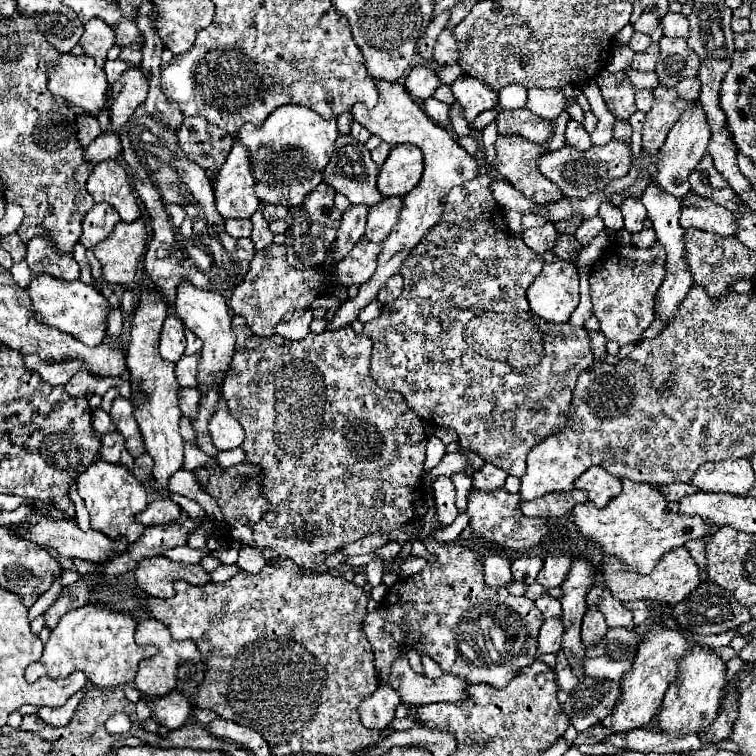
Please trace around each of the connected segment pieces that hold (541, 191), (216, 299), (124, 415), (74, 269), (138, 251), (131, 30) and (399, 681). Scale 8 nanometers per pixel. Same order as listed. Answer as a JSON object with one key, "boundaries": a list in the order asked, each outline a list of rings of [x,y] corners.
{"boundaries":[[[[563,113],[563,115],[559,115],[557,119],[551,121],[551,123],[555,123],[555,135],[553,135],[543,147],[539,147],[539,145],[535,145],[535,143],[527,143],[523,137],[517,137],[517,135],[507,135],[507,137],[499,135],[497,141],[495,141],[497,159],[495,159],[495,165],[493,165],[493,167],[497,169],[497,173],[499,173],[507,183],[511,183],[517,191],[521,191],[525,197],[533,199],[535,203],[541,203],[541,205],[543,205],[543,203],[557,203],[559,199],[563,199],[563,193],[559,191],[559,187],[555,187],[555,183],[547,181],[547,179],[539,173],[539,169],[537,169],[537,159],[539,159],[543,153],[553,151],[553,149],[561,149],[561,147],[565,145],[565,135],[563,135],[563,131],[565,131],[567,119],[571,119],[569,113]]],[[[183,281],[177,289],[175,311],[177,311],[177,317],[183,321],[183,325],[191,329],[203,341],[197,391],[201,397],[205,397],[209,389],[221,389],[225,371],[229,369],[233,353],[235,353],[235,335],[231,331],[231,317],[227,311],[227,303],[219,293],[197,289],[189,281]]],[[[119,395],[113,401],[113,407],[111,407],[111,419],[113,419],[115,429],[125,437],[127,451],[133,457],[143,455],[145,453],[145,447],[143,447],[143,441],[141,441],[141,431],[139,431],[139,425],[135,421],[135,413],[133,413],[131,401]]],[[[35,237],[27,245],[27,263],[35,275],[51,275],[55,279],[79,279],[79,265],[71,255],[61,255],[45,237]]],[[[145,221],[119,223],[113,233],[93,247],[95,257],[101,263],[101,277],[107,283],[131,283],[137,275],[137,265],[147,247]]],[[[123,19],[123,23],[119,23],[115,29],[115,35],[117,35],[117,45],[129,45],[129,43],[135,43],[141,39],[141,31],[137,29],[135,23]]],[[[407,657],[393,663],[389,685],[395,687],[405,705],[425,705],[425,703],[461,703],[465,699],[465,681],[453,675],[441,675],[439,679],[427,679],[415,673]]]]}

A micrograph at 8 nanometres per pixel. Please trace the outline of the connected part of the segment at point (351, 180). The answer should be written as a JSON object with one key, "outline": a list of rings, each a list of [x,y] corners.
{"outline":[[[341,135],[335,143],[335,151],[331,155],[329,165],[323,171],[323,181],[327,185],[331,185],[335,191],[343,193],[351,201],[351,205],[373,207],[385,199],[377,191],[377,175],[379,175],[379,167],[371,161],[369,149],[361,143],[357,143],[355,139],[351,139],[351,135]]]}

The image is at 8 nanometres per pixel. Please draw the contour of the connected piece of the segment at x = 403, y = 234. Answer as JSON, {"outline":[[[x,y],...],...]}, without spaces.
{"outline":[[[379,81],[379,103],[373,109],[367,109],[363,103],[353,105],[351,115],[355,117],[355,121],[359,125],[363,125],[365,129],[369,129],[373,135],[377,135],[381,141],[389,143],[391,147],[395,145],[403,145],[403,143],[411,143],[415,147],[419,147],[423,151],[425,157],[425,171],[423,177],[419,181],[419,185],[409,191],[403,197],[403,209],[399,215],[399,223],[393,227],[391,235],[381,243],[381,253],[377,259],[377,271],[373,273],[373,277],[359,287],[357,297],[347,299],[339,311],[333,315],[333,319],[327,325],[327,331],[337,331],[343,329],[345,325],[351,325],[359,311],[377,299],[379,289],[387,283],[389,277],[393,277],[395,273],[399,273],[399,267],[403,263],[403,259],[407,257],[407,253],[411,253],[411,247],[415,247],[415,243],[419,243],[423,239],[423,235],[429,233],[429,229],[439,221],[441,213],[443,213],[443,203],[449,195],[451,187],[461,187],[463,183],[475,179],[479,175],[479,165],[477,159],[467,155],[467,151],[463,151],[455,139],[439,125],[435,125],[431,119],[427,119],[425,111],[421,109],[421,105],[417,105],[411,95],[405,91],[403,85],[399,83],[389,83],[389,81]]]}

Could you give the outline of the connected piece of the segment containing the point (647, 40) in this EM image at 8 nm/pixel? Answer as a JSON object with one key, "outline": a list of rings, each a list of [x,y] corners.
{"outline":[[[635,33],[631,37],[631,43],[629,43],[631,51],[635,51],[635,53],[641,53],[647,45],[651,45],[651,37],[649,35],[643,35],[643,33]]]}

